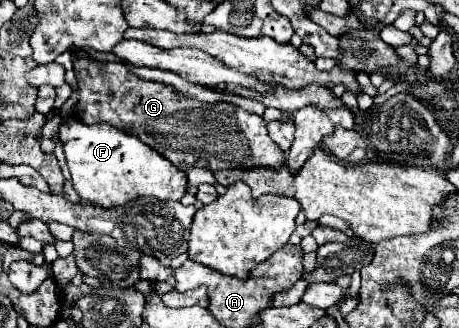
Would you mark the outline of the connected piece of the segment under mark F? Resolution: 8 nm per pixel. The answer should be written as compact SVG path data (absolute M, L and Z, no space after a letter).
M67 120L59 128L59 140L65 148L65 160L71 172L73 188L83 200L89 200L101 208L125 204L141 196L181 200L187 190L187 176L183 170L161 158L161 154L139 142L139 138L133 134L125 134L113 126L83 126L77 120Z

